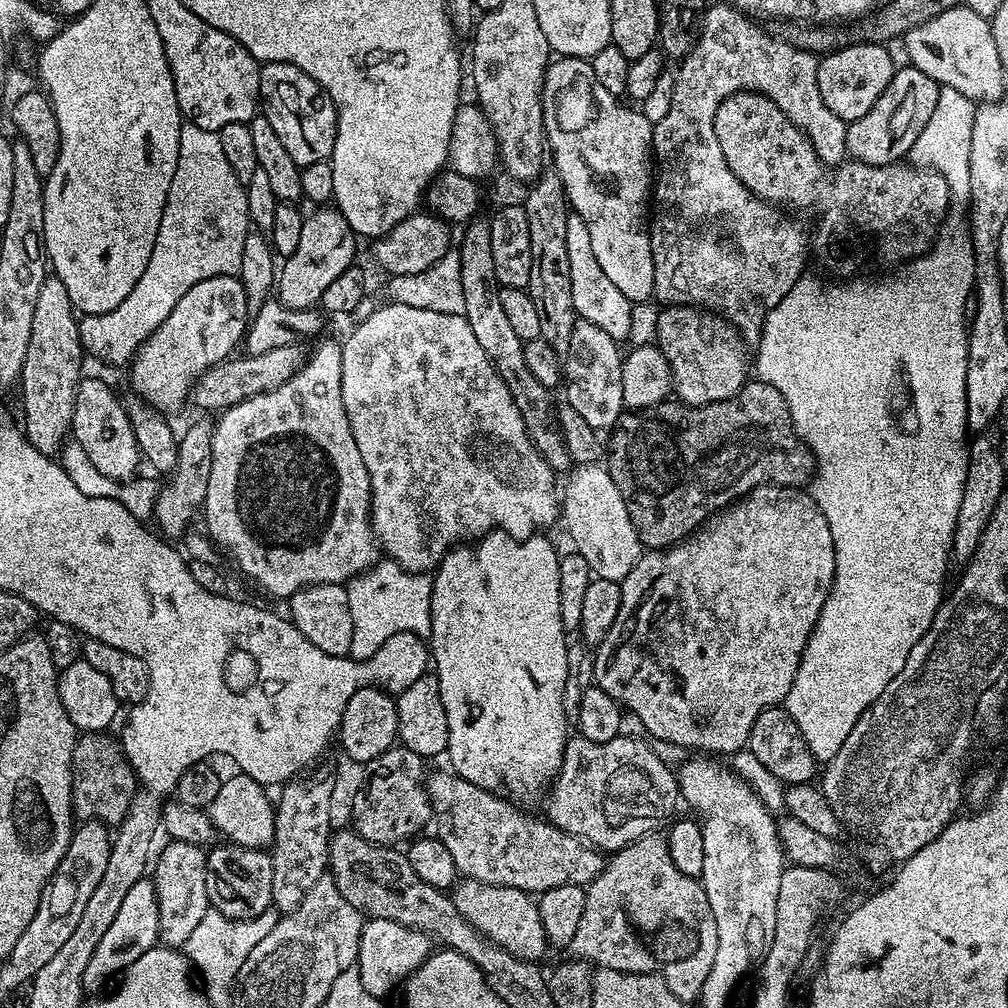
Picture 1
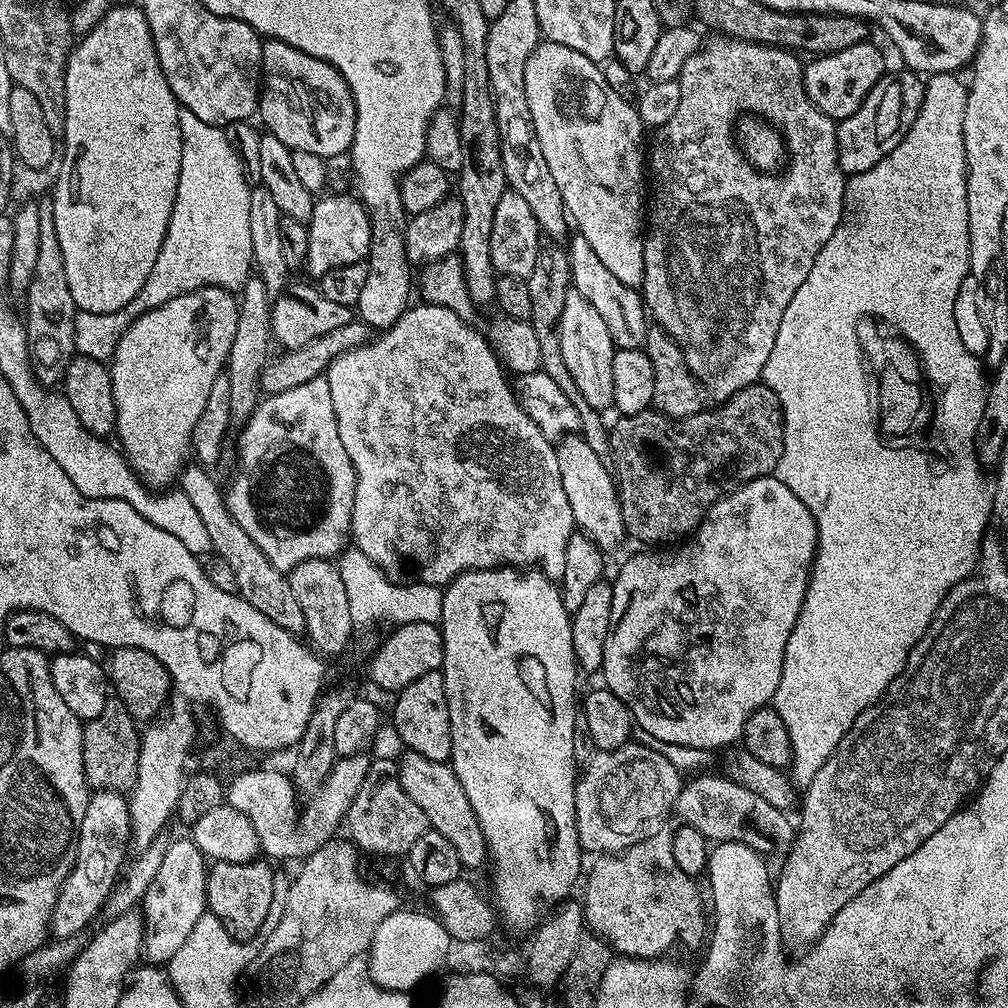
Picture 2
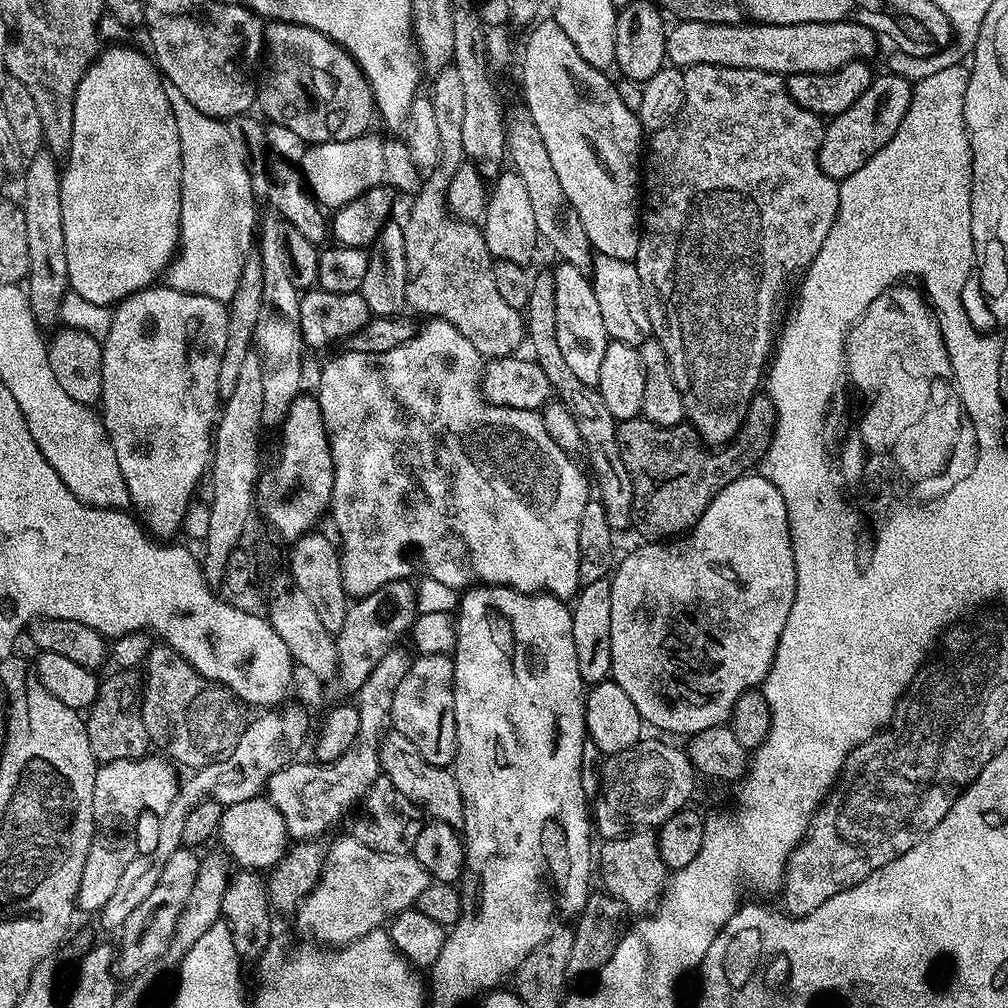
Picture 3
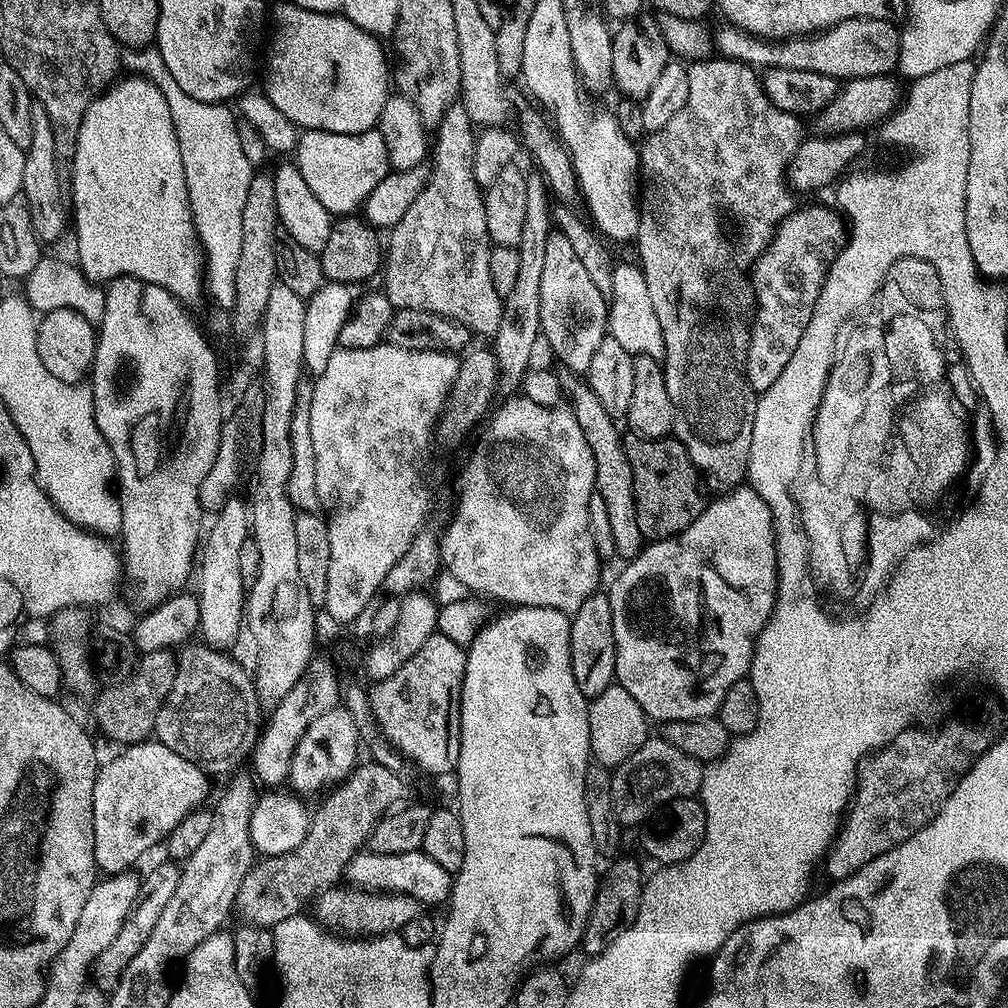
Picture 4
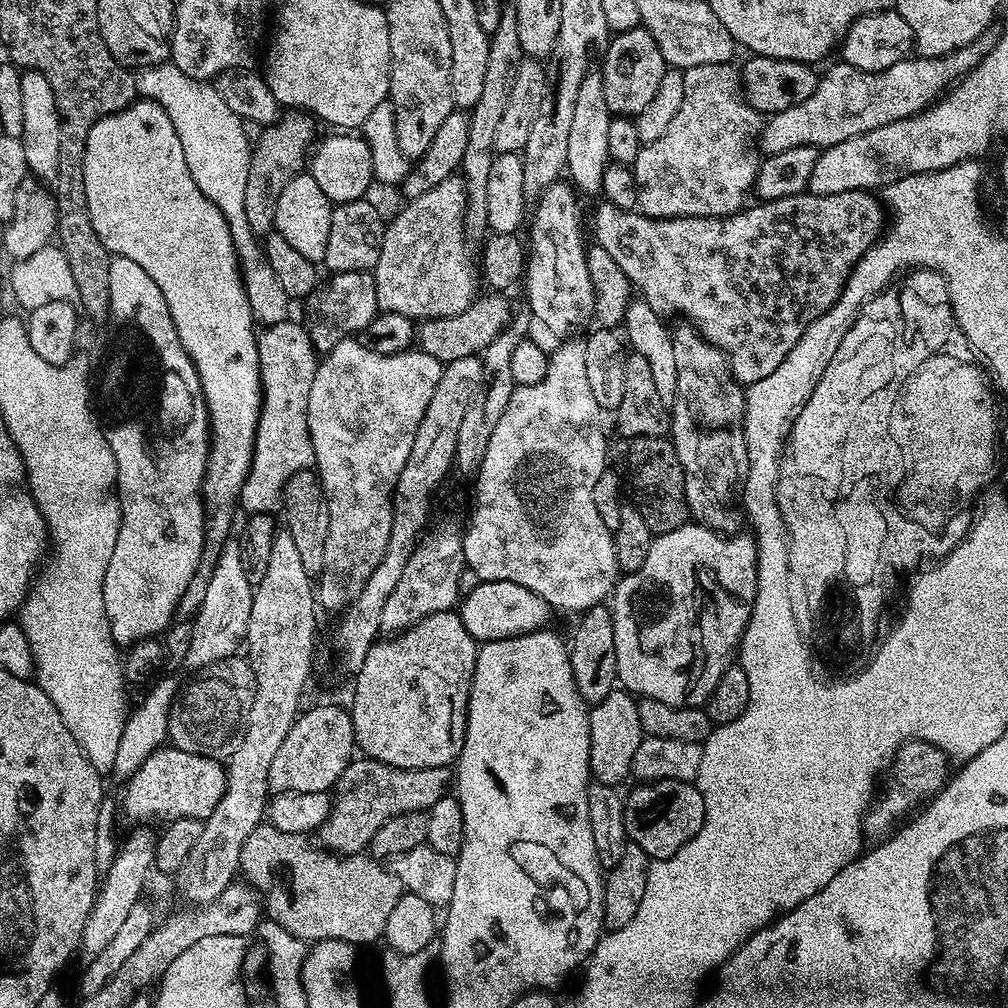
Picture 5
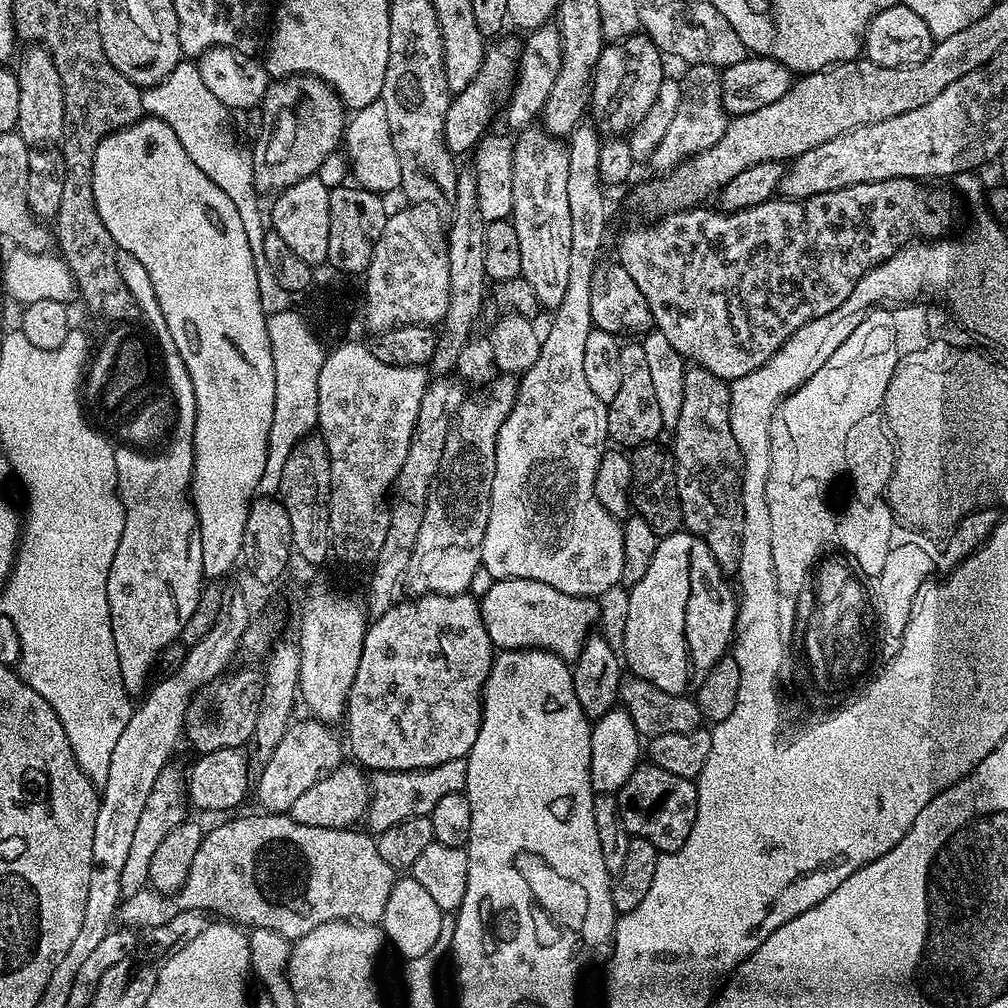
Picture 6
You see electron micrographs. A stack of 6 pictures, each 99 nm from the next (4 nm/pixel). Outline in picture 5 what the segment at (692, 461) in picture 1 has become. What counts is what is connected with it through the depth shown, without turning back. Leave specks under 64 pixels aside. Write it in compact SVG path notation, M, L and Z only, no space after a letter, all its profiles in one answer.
M643 436L642 438L634 438L627 445L628 448L628 478L626 474L626 480L629 484L632 483L632 496L630 496L631 503L635 504L636 509L638 510L638 514L642 514L642 519L646 522L646 526L650 526L650 530L656 536L661 536L662 534L670 534L670 530L678 530L681 528L683 524L689 523L690 517L688 514L688 503L686 502L686 490L684 489L684 471L682 470L682 466L678 462L678 454L674 450L674 446L672 445L671 439L655 436L654 438L646 438Z

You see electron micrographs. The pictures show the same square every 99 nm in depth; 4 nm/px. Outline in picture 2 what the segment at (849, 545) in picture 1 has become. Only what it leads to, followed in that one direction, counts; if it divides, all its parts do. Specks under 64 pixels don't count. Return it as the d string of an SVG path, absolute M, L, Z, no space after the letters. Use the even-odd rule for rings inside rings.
M938 72L938 73L935 73L935 74L932 74L932 75L929 75L929 76L928 76L928 77L927 77L927 80L926 80L926 83L925 83L925 86L924 86L924 97L923 97L923 98L922 98L922 106L921 106L921 107L920 107L920 109L919 109L919 110L918 110L918 118L914 118L914 126L910 126L910 130L906 130L906 138L902 138L902 142L898 142L898 146L894 146L894 150L890 150L890 154L886 154L886 158L882 158L882 162L878 162L878 166L870 166L870 170L866 170L866 171L865 171L865 172L859 172L859 173L858 173L858 174L854 174L854 175L853 175L853 176L848 176L848 177L847 177L847 180L846 180L846 183L845 183L845 186L844 186L844 207L845 207L845 209L846 209L846 212L847 212L847 215L845 215L845 217L844 217L844 219L843 219L843 220L841 220L841 221L840 221L840 225L838 225L838 227L837 227L837 228L836 228L836 229L835 229L835 230L834 230L834 234L833 234L833 235L832 235L832 237L831 237L831 238L830 238L830 242L826 242L826 246L822 246L822 250L821 250L821 251L820 251L820 253L819 253L819 254L818 254L818 258L814 258L814 266L810 266L810 274L806 274L806 282L802 282L802 286L798 286L798 290L794 290L794 298L790 298L790 306L786 306L786 314L782 314L782 326L778 326L778 338L774 338L774 350L770 350L770 358L766 358L766 366L765 366L765 367L764 367L764 375L763 375L763 377L762 377L762 382L763 382L763 384L765 384L765 385L766 385L766 386L770 386L770 390L774 390L774 394L778 394L778 402L779 402L779 403L780 403L780 405L781 405L781 406L782 406L782 410L783 410L783 411L784 411L784 441L783 441L783 442L782 442L782 458L778 458L778 466L777 466L777 467L776 467L776 470L775 470L775 473L774 473L774 474L775 474L775 476L777 476L777 477L778 477L778 479L779 479L779 480L781 480L781 482L782 482L782 483L783 483L783 484L785 484L785 485L786 485L786 486L790 486L790 490L794 490L794 494L798 494L798 498L802 498L802 502L806 502L806 506L807 506L807 507L808 507L808 509L809 509L809 510L810 510L810 514L811 514L811 515L812 515L812 517L813 517L813 518L814 518L814 522L815 522L815 523L816 523L816 555L815 555L815 556L813 556L813 558L812 558L812 573L811 573L811 574L810 574L810 578L809 578L809 579L808 579L808 589L807 589L807 590L806 590L806 598L805 598L805 599L804 599L804 601L803 601L803 602L802 602L802 606L801 606L801 607L800 607L800 613L799 613L799 614L798 614L798 622L794 622L794 630L793 630L793 631L792 631L792 633L791 633L791 634L790 634L790 642L788 642L788 643L787 643L787 644L786 644L786 654L785 654L785 655L784 655L784 662L783 662L783 664L782 664L782 682L778 682L778 690L777 690L777 691L776 691L776 699L775 699L775 701L774 701L774 707L775 707L775 710L776 710L776 713L777 713L777 714L779 714L779 716L780 716L780 717L781 717L781 718L782 718L782 722L786 722L786 730L787 730L787 731L788 731L788 733L789 733L789 734L790 734L790 742L791 742L791 743L792 743L792 759L793 759L793 761L792 761L792 763L791 763L791 765L790 765L790 776L791 776L791 779L792 779L792 780L793 780L793 781L795 781L795 783L796 783L796 784L797 784L797 785L800 785L800 786L807 786L807 784L808 784L808 783L809 783L809 782L810 782L810 781L811 781L811 780L812 780L812 779L813 779L813 778L814 778L814 774L818 774L818 770L822 770L822 766L823 766L823 765L824 765L824 763L826 763L826 761L827 761L827 760L828 760L828 759L829 759L829 758L830 758L830 754L831 754L831 753L832 753L832 751L834 751L834 750L835 750L835 749L836 749L836 747L837 747L837 746L838 746L838 742L842 742L842 738L843 738L843 737L844 737L844 735L846 735L846 733L847 733L847 732L848 732L848 731L850 731L850 730L851 730L851 728L852 728L852 724L853 724L853 722L854 722L854 721L855 721L855 720L856 720L856 719L857 719L857 718L858 718L858 714L862 714L862 713L863 713L863 712L864 712L864 711L865 711L865 710L867 710L867 709L868 709L868 708L869 708L869 706L870 706L870 705L871 705L871 704L872 704L872 703L874 703L874 702L875 702L875 700L879 700L879 698L880 698L880 695L882 695L882 693L883 693L883 692L885 692L885 690L887 690L887 688L888 688L888 687L889 687L889 686L890 686L890 682L894 682L894 681L895 681L895 680L896 680L896 677L897 677L897 676L899 676L899 674L900 674L900 672L901 672L901 670L902 670L902 669L903 669L903 668L904 668L904 667L905 667L905 666L906 666L906 662L907 662L907 661L908 661L908 655L909 655L909 654L910 654L910 650L911 650L911 649L912 649L912 647L913 647L913 646L914 646L914 645L915 645L915 644L917 644L917 643L918 643L918 641L919 641L919 640L920 640L920 639L921 639L921 638L922 638L922 637L923 637L923 636L924 636L924 631L926 631L926 630L927 630L927 628L928 628L928 627L929 627L929 626L930 626L930 622L931 622L931 621L932 621L932 619L933 619L933 618L934 618L934 614L935 614L935 613L936 613L936 611L937 611L937 610L938 610L938 606L939 606L939 605L940 605L940 604L941 604L941 602L943 602L943 600L944 600L944 599L945 599L945 598L946 598L946 594L947 594L947 593L948 593L948 592L949 592L949 590L951 590L951 588L952 588L952 587L953 587L953 586L955 586L955 585L956 585L956 584L957 584L957 583L958 583L958 582L962 582L962 581L963 581L963 580L965 580L965 578L967 578L967 576L971 576L971 575L972 575L972 573L973 573L973 572L975 572L975 571L976 571L976 569L977 569L977 567L978 567L978 561L979 561L979 558L980 558L980 546L981 546L981 544L983 544L983 543L984 543L984 541L985 541L985 539L986 539L986 533L984 533L984 531L986 531L986 530L987 530L987 528L988 528L988 519L990 519L990 518L991 518L991 516L994 516L994 492L993 492L993 489L992 489L992 488L991 488L991 487L990 487L990 484L989 484L989 481L988 481L988 484L987 484L987 482L986 482L986 481L984 481L984 472L985 472L985 469L984 469L984 468L983 468L983 467L982 467L982 465L981 465L981 463L980 463L980 460L979 460L979 459L978 459L978 457L976 457L976 435L977 435L977 434L978 434L978 422L982 422L982 410L983 410L983 409L984 409L984 407L985 407L985 406L986 406L986 398L987 398L987 397L988 397L988 390L987 390L987 387L986 387L986 374L985 374L985 378L984 378L984 368L985 368L985 365L984 365L984 364L983 364L983 363L982 363L982 360L981 360L981 364L982 364L982 365L980 365L980 360L979 360L979 358L978 358L978 357L976 357L976 356L975 356L975 354L974 354L974 353L972 353L972 352L971 352L971 350L970 350L970 349L968 349L968 348L967 348L967 346L966 346L966 345L964 345L964 340L963 340L963 338L962 338L962 337L960 337L960 328L959 328L959 326L958 326L958 325L956 325L956 299L958 299L958 298L959 298L959 296L960 296L960 287L962 287L962 286L963 286L963 284L964 284L964 279L965 279L965 280L966 280L966 281L967 281L967 280L968 280L968 279L969 279L969 276L970 276L970 269L969 269L969 266L968 266L968 251L969 251L969 250L970 250L970 234L969 234L969 233L968 233L968 211L967 211L967 210L966 210L966 182L967 182L967 181L968 181L968 159L967 159L967 158L966 158L966 154L965 154L965 153L964 153L964 135L963 135L963 134L962 134L962 118L963 118L963 117L964 117L964 111L965 111L965 110L966 110L966 98L967 98L967 97L968 97L968 84L967 84L967 83L965 83L965 81L963 81L963 82L962 82L962 81L960 81L960 80L959 80L959 79L960 79L960 78L961 78L961 77L960 77L960 76L959 76L959 75L956 75L956 74L953 74L953 73L951 73L951 72ZM865 318L875 318L875 319L876 319L876 320L877 320L877 321L880 321L880 322L883 322L883 323L884 323L884 324L885 324L885 325L887 325L887 327L890 327L890 328L893 328L893 329L894 329L894 330L902 330L902 331L904 331L904 333L907 333L907 335L908 335L908 336L909 336L909 337L911 337L911 338L912 338L912 340L914 340L914 341L916 341L916 344L919 344L919 345L920 345L920 351L922 351L922 352L923 352L923 355L924 355L924 360L926 360L926 361L927 361L927 366L928 366L928 372L931 372L931 373L932 373L932 375L933 375L933 379L939 379L939 381L940 381L940 389L941 389L941 390L942 390L942 393L941 393L941 397L940 397L940 401L942 401L942 403L941 403L941 404L940 404L940 410L938 410L938 420L936 420L936 432L934 432L934 438L932 438L932 442L930 442L930 444L928 444L928 448L908 448L908 450L898 450L898 452L893 452L893 451L887 451L887 450L885 450L885 448L884 448L884 447L881 447L881 444L880 444L880 441L878 441L878 440L876 440L876 436L877 436L877 434L876 434L876 432L873 432L873 431L872 431L872 427L873 427L873 419L872 419L872 415L870 415L870 412L871 412L871 406L872 406L872 404L873 404L873 403L872 403L872 400L871 400L871 399L870 399L870 397L869 397L869 395L867 395L867 394L866 394L866 393L865 393L865 387L864 387L864 380L865 380L865 379L864 379L864 377L863 377L863 376L861 376L861 367L860 367L860 365L859 365L859 340L860 340L860 339L859 339L859 338L858 338L858 334L857 334L857 333L856 333L856 325L857 325L857 323L858 323L858 322L859 322L859 321L861 321L861 320L863 320L863 319L865 319Z

